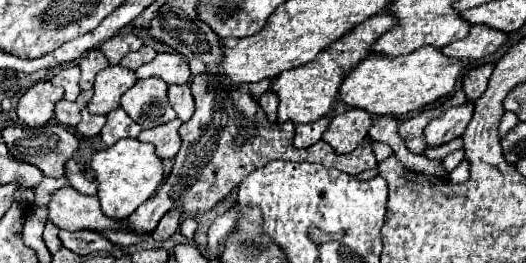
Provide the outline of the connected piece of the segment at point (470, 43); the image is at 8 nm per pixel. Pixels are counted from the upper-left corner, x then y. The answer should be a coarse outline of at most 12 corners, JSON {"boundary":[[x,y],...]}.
{"boundary":[[475,24],[467,38],[441,52],[481,60],[497,52],[509,34]]}

